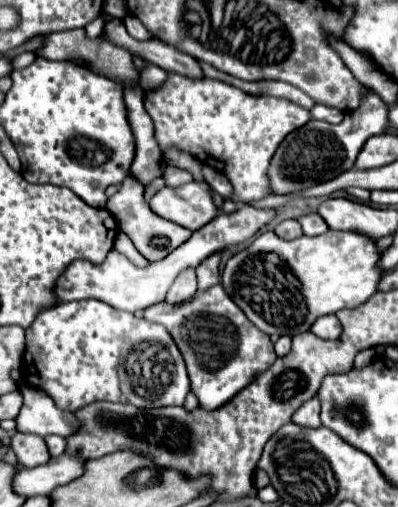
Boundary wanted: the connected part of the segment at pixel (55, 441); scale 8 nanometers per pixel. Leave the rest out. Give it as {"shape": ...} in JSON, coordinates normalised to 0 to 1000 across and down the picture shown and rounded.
{"shape":[[[118,858],[113,862],[113,870],[123,870],[123,893],[133,897],[133,901],[143,901],[148,893],[158,893],[158,886],[168,882],[168,874],[163,874],[163,862],[148,862],[148,858]]]}

